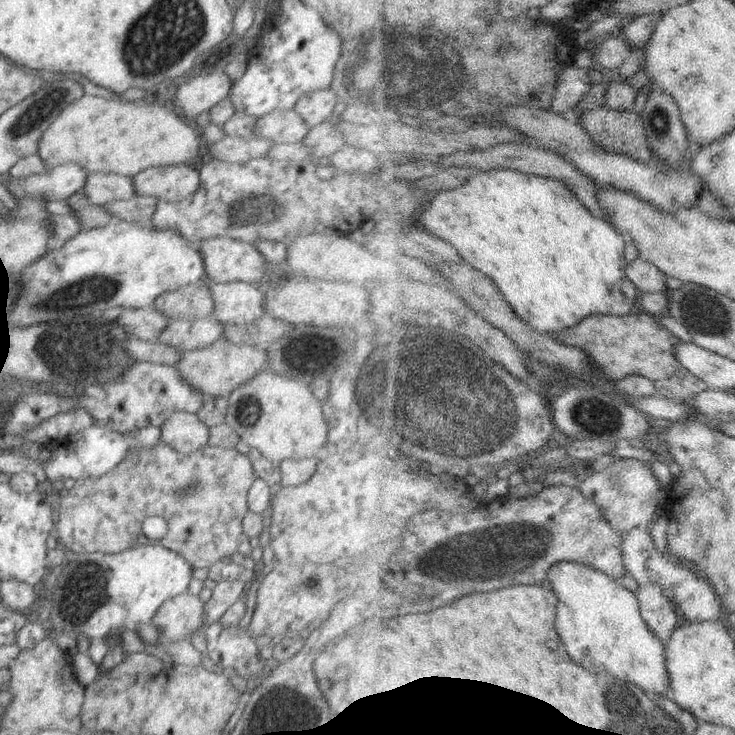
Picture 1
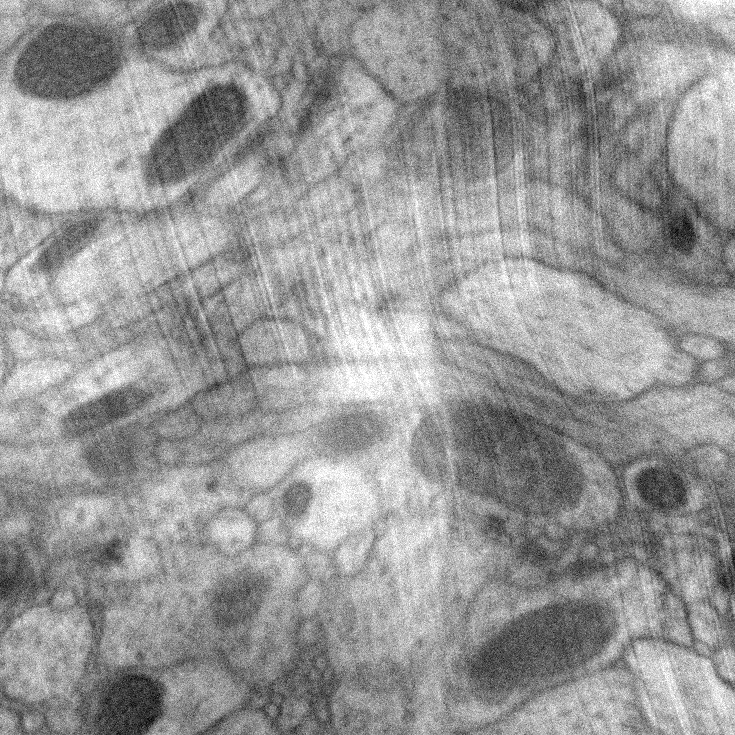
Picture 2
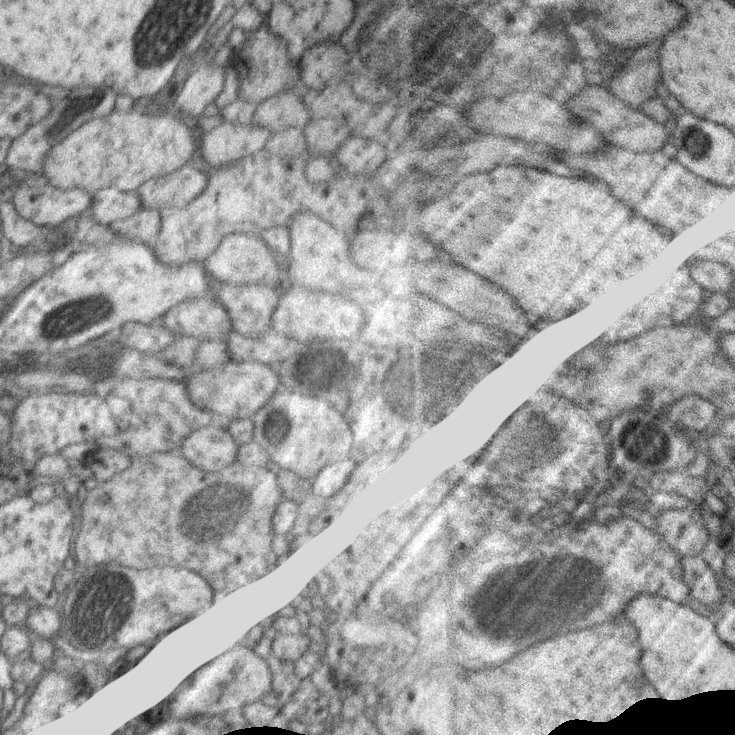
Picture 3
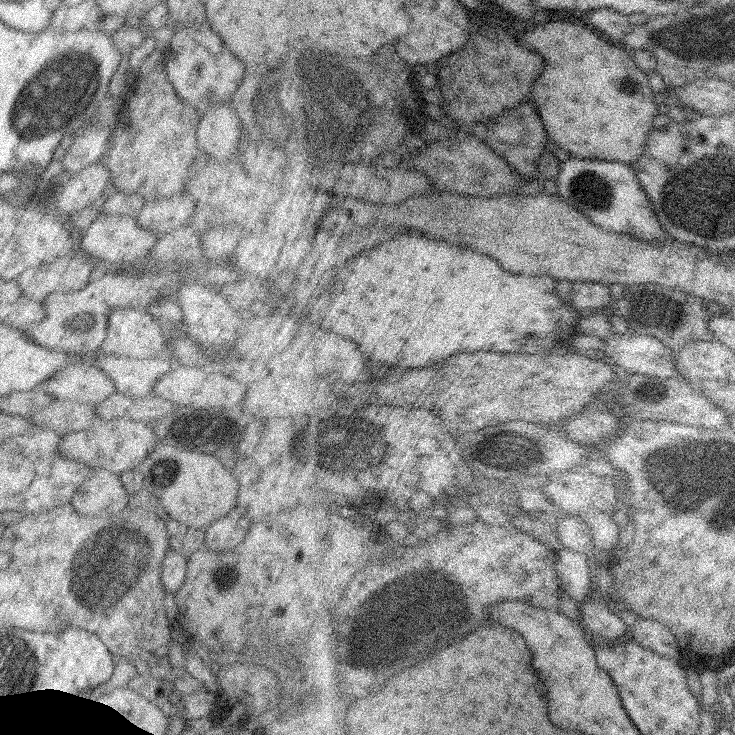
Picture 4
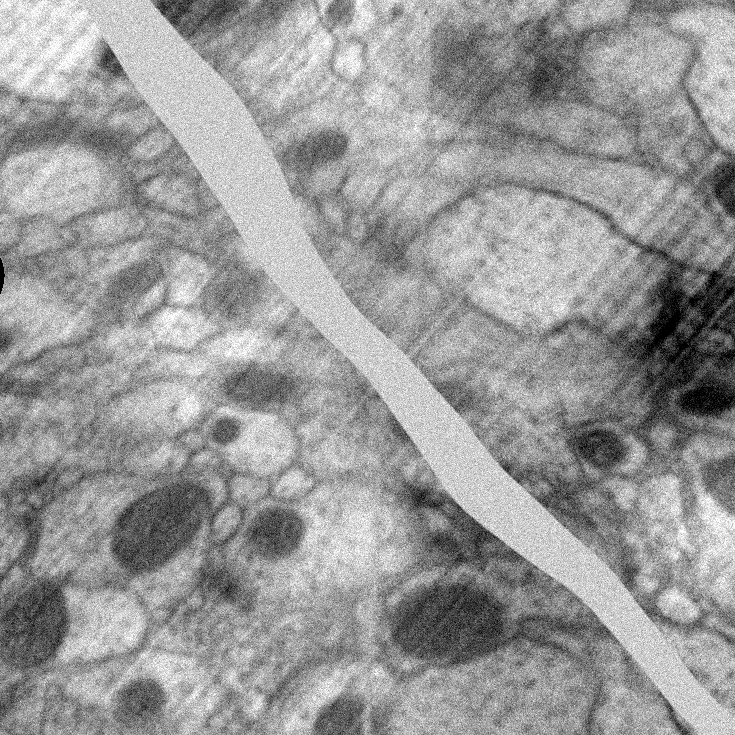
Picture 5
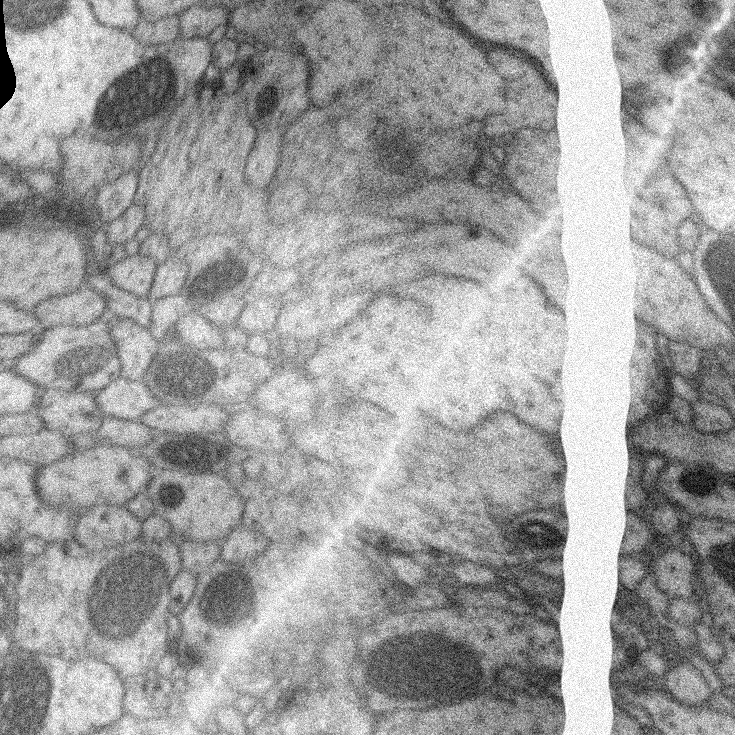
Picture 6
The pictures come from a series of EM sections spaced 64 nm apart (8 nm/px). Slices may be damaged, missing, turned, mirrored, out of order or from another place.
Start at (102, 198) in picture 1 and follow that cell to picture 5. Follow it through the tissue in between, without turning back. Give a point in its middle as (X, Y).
(40, 235)

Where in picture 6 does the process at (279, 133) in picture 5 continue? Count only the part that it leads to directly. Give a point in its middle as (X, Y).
(169, 278)

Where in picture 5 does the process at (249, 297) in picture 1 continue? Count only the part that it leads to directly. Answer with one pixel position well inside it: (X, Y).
(178, 329)

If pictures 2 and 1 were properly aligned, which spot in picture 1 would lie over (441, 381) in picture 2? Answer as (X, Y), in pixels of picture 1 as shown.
(401, 304)

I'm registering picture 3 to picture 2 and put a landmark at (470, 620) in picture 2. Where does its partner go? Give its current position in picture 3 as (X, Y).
(475, 563)

